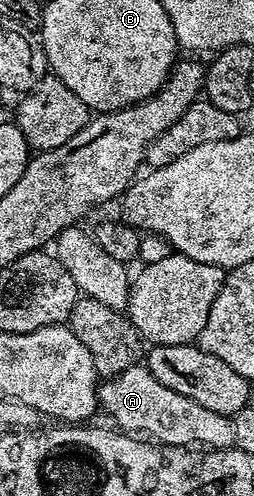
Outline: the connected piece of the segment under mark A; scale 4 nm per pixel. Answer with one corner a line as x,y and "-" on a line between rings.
142,363
128,367
128,371
117,373
115,377
105,378
98,387
98,404
119,430
163,445
205,447
207,450
234,448
236,435
229,417
216,415
216,411
208,411
208,407
200,407
200,403
172,391
172,387
164,387

